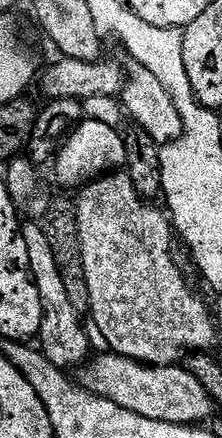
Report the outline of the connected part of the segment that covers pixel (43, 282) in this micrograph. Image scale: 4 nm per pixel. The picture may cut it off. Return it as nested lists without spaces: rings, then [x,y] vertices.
[[[25,222],[22,227],[26,241],[26,253],[30,253],[30,269],[42,297],[42,325],[38,336],[39,350],[54,364],[65,369],[79,368],[89,358],[88,335],[84,332],[82,317],[70,305],[70,296],[66,294],[66,285],[62,285],[62,273],[58,273],[58,261],[54,261],[54,249],[46,241],[46,233],[39,222]]]

